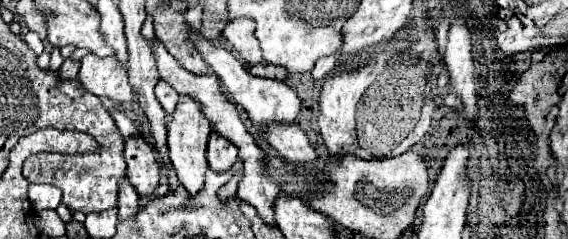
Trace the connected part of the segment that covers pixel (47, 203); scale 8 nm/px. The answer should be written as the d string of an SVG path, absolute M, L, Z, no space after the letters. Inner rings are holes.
M29 185L29 201L35 211L57 209L61 205L61 189L53 185Z

